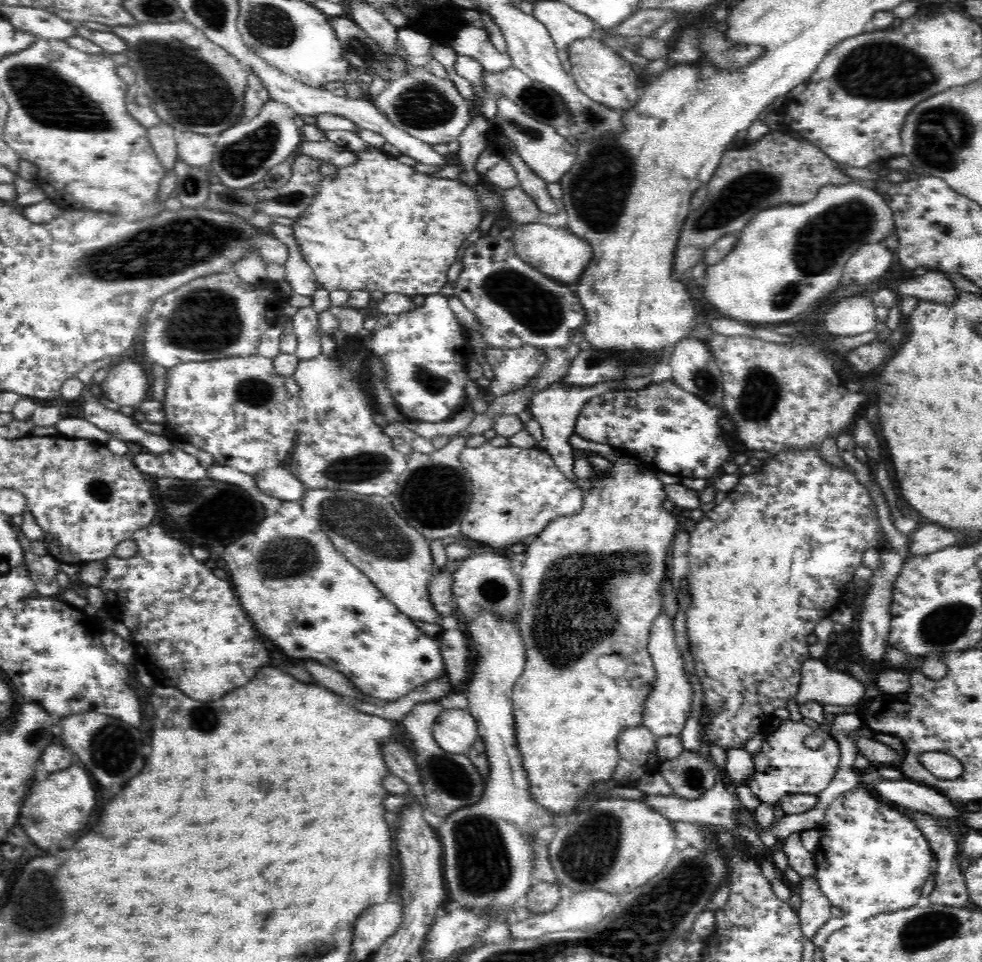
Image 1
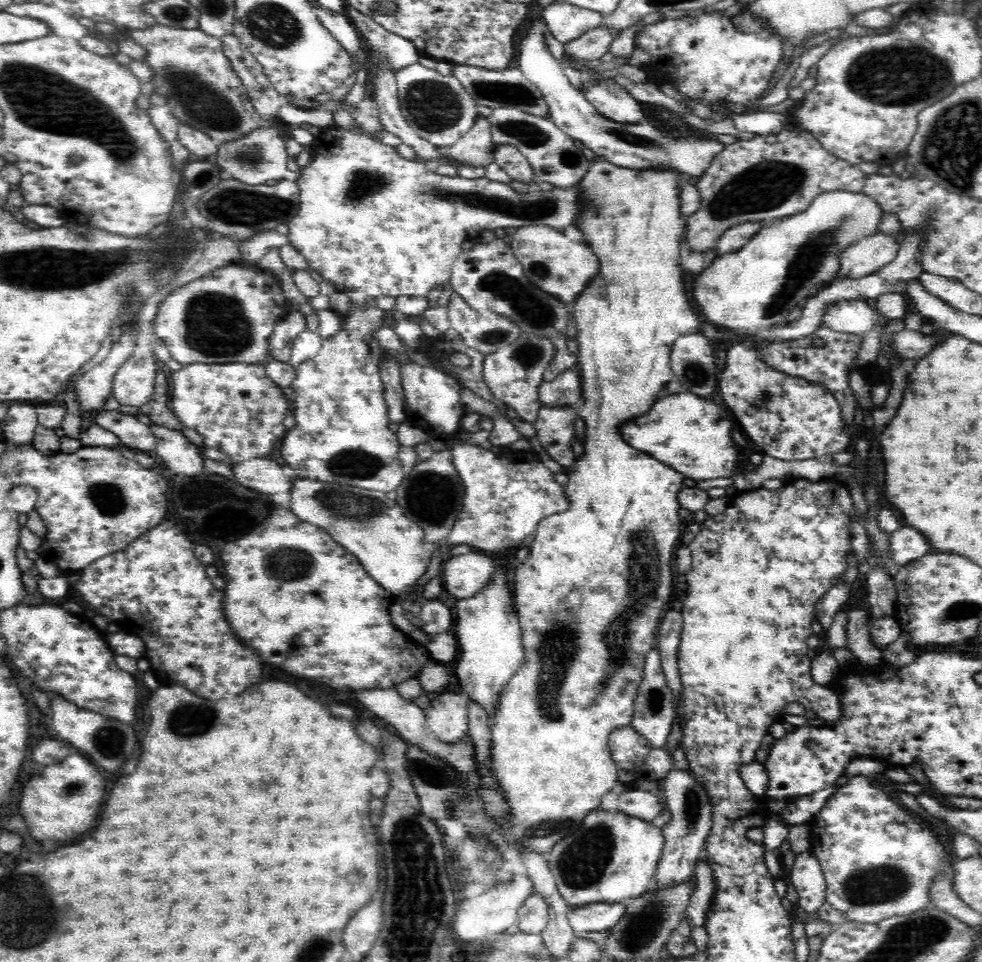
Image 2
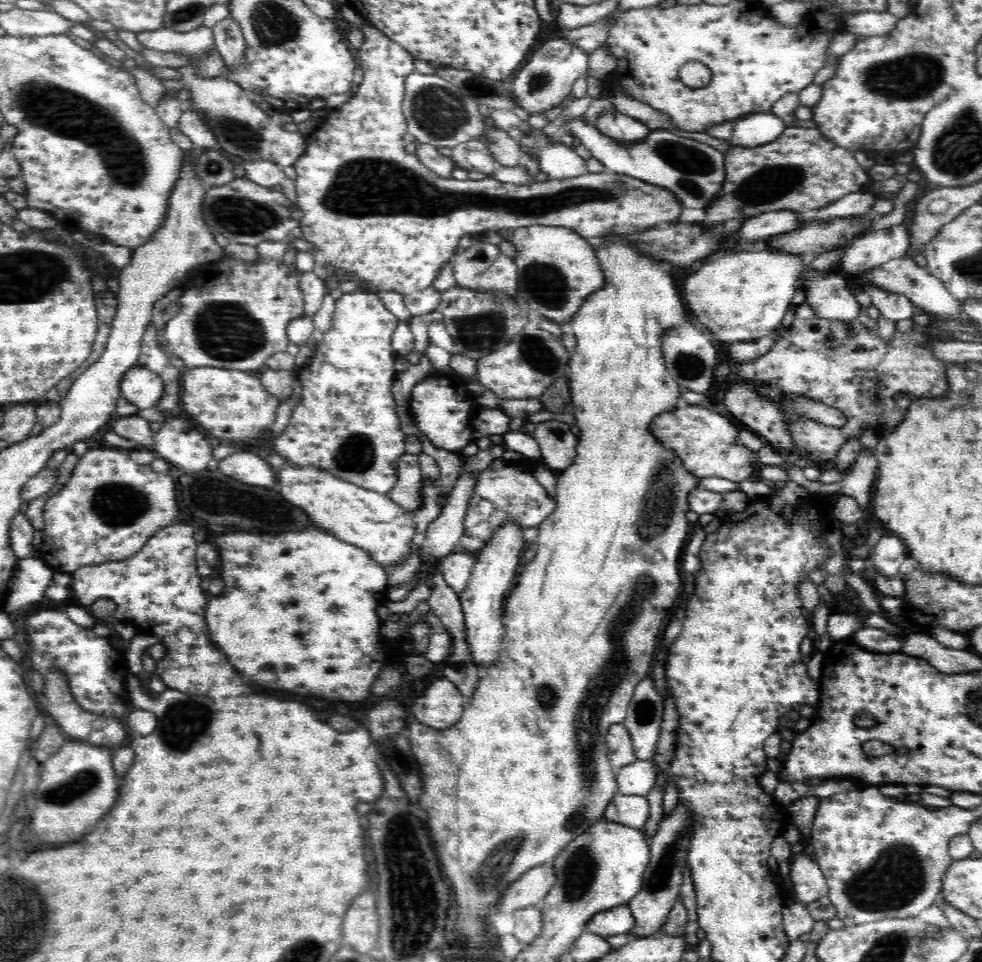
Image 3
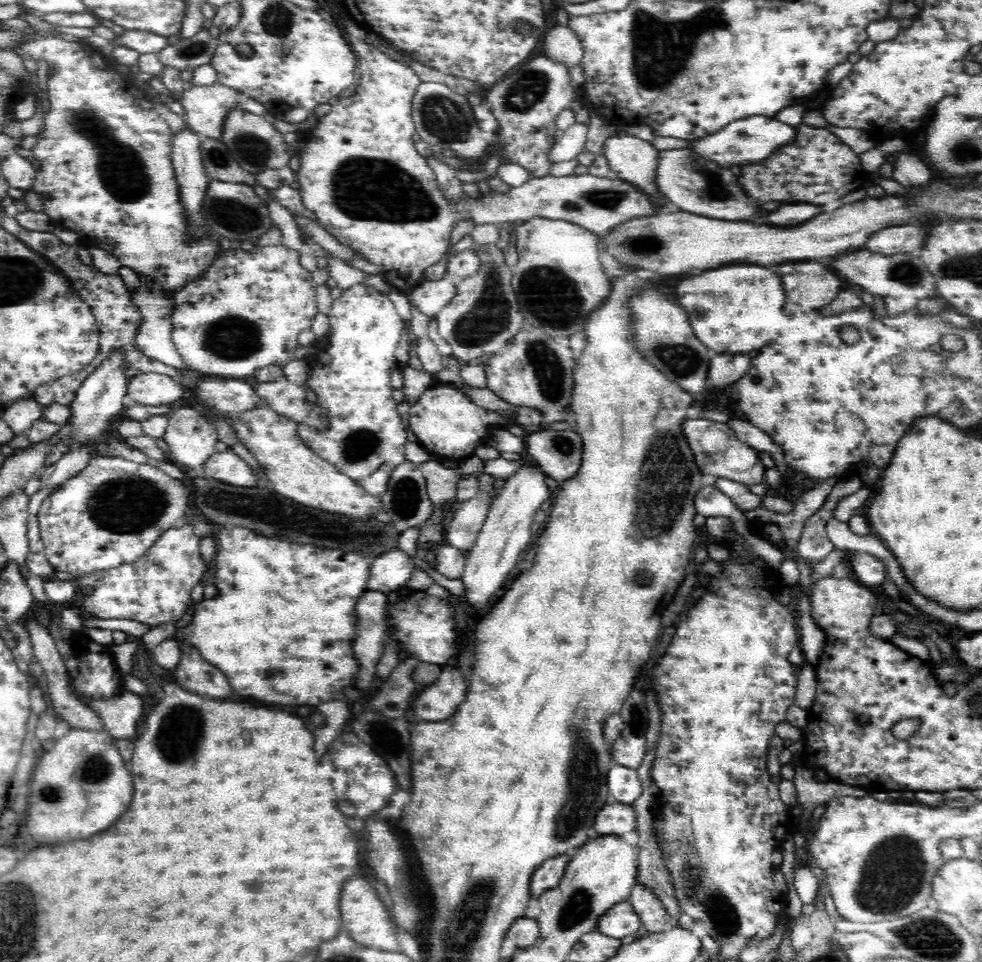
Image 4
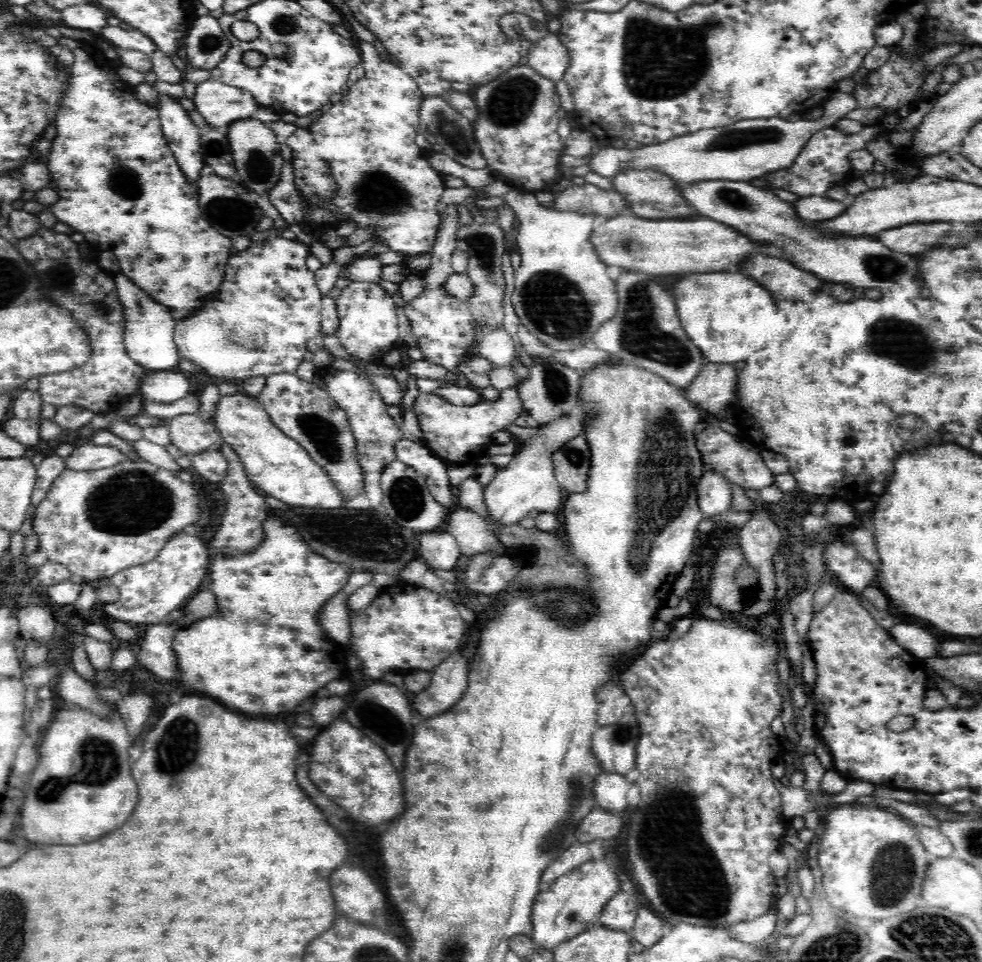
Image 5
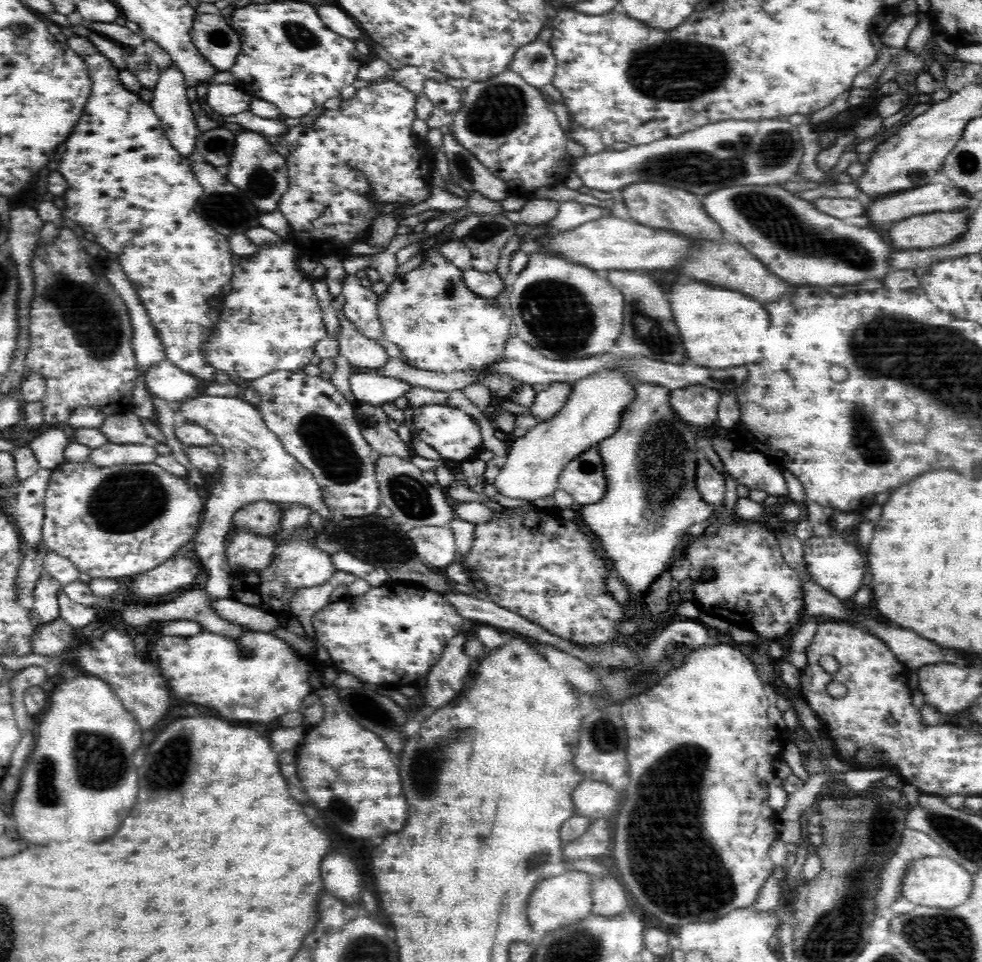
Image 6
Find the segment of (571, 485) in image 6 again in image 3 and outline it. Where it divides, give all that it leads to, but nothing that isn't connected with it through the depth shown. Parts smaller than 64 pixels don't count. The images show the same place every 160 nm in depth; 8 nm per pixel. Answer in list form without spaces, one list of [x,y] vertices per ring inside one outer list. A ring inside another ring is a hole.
[[[552,420],[538,423],[529,430],[540,445],[541,462],[547,468],[559,473],[573,463],[578,439],[570,431],[570,425]]]

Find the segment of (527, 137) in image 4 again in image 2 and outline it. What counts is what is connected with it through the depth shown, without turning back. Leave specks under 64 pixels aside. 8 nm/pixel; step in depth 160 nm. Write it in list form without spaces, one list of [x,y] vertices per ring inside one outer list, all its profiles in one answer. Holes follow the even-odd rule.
[[[600,25],[588,30],[578,38],[568,40],[564,47],[566,47],[568,54],[576,56],[578,60],[596,60],[610,50],[610,44],[618,36],[620,36],[620,29],[616,31],[612,27]]]

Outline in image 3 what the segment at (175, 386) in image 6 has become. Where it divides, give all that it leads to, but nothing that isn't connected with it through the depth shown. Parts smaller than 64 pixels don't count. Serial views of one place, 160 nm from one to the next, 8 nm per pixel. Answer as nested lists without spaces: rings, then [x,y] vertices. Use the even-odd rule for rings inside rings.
[[[134,365],[120,383],[121,397],[140,409],[156,406],[164,398],[162,379],[150,369]]]

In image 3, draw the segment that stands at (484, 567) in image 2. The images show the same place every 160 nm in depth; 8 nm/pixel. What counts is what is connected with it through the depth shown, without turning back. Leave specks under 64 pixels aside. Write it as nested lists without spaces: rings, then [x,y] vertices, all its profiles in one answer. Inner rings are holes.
[[[457,549],[441,560],[440,571],[448,586],[460,594],[467,588],[474,571],[474,557],[471,552]]]

